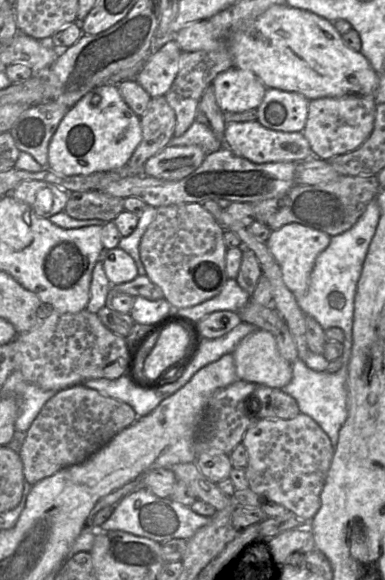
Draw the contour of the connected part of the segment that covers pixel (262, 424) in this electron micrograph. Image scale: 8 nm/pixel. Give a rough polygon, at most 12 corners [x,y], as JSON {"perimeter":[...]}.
{"perimeter":[[303,413],[241,443],[249,488],[311,521],[334,455]]}

